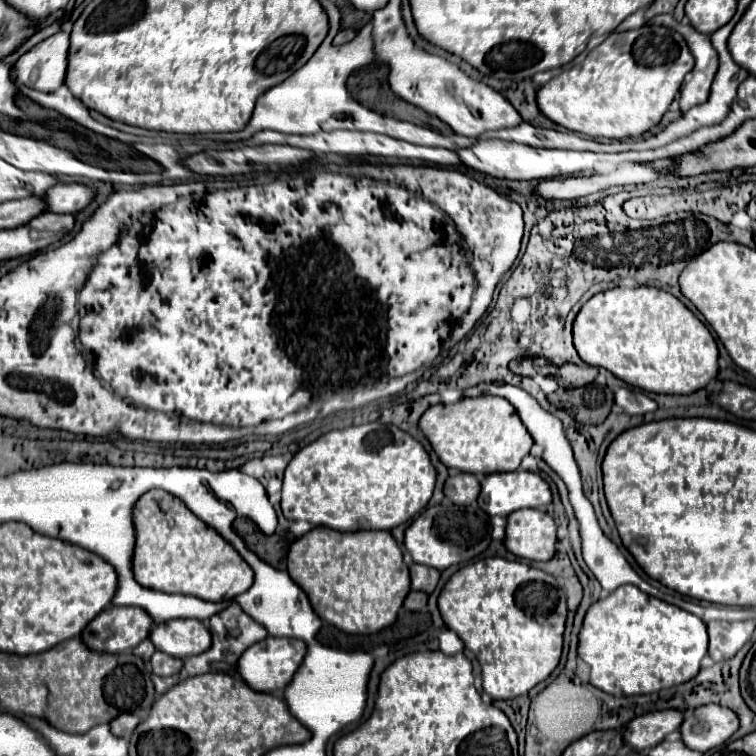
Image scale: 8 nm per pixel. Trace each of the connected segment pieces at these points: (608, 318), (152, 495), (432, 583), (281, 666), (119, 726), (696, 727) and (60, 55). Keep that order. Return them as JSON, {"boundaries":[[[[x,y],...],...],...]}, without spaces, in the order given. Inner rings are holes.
{"boundaries":[[[[617,287],[593,295],[573,323],[573,337],[587,365],[603,367],[649,393],[689,395],[719,373],[719,349],[711,331],[677,297],[655,287]]],[[[163,489],[147,491],[133,507],[133,521],[135,521],[135,555],[133,555],[133,573],[135,579],[151,589],[165,591],[165,593],[183,593],[195,595],[205,601],[231,601],[237,595],[245,593],[253,585],[253,569],[249,563],[235,551],[231,543],[227,543],[213,527],[203,523],[197,515],[193,515],[183,501]]],[[[411,563],[409,571],[411,571],[411,589],[413,591],[431,593],[437,587],[437,581],[441,577],[441,573],[437,569],[425,567],[425,565],[419,565],[419,563]]],[[[265,637],[261,643],[255,643],[241,655],[237,669],[245,679],[245,683],[249,683],[249,687],[255,687],[257,691],[265,691],[265,693],[283,691],[291,683],[295,671],[301,667],[305,653],[307,653],[307,645],[301,639]]],[[[125,713],[125,715],[119,715],[117,719],[111,721],[111,731],[119,737],[121,735],[125,737],[125,735],[131,735],[135,731],[137,723],[141,723],[141,717],[137,717],[135,713]]],[[[703,705],[689,713],[681,725],[683,741],[689,749],[709,751],[723,745],[739,727],[735,711],[721,705]]],[[[62,31],[23,53],[15,65],[19,83],[43,93],[55,93],[65,85],[69,46],[70,32]]]]}

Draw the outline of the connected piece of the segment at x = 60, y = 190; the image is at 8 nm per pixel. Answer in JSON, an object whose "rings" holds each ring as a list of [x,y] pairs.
{"rings":[[[57,183],[45,193],[47,209],[53,213],[79,213],[95,199],[95,191],[83,183]]]}

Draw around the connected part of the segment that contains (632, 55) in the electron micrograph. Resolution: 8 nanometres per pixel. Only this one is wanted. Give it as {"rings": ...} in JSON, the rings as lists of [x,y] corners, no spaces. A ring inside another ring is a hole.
{"rings":[[[643,25],[609,35],[585,61],[543,85],[537,91],[537,103],[551,121],[575,133],[605,139],[639,137],[661,121],[691,69],[693,55],[677,31]]]}

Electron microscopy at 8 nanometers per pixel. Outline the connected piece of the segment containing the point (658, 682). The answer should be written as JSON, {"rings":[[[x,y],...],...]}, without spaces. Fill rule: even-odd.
{"rings":[[[623,585],[615,589],[607,599],[593,603],[585,615],[583,629],[579,633],[579,657],[591,667],[589,683],[611,695],[647,695],[661,691],[663,687],[681,685],[701,669],[701,659],[707,655],[709,637],[705,623],[675,605],[669,605],[657,597],[651,597],[635,585]]]}

